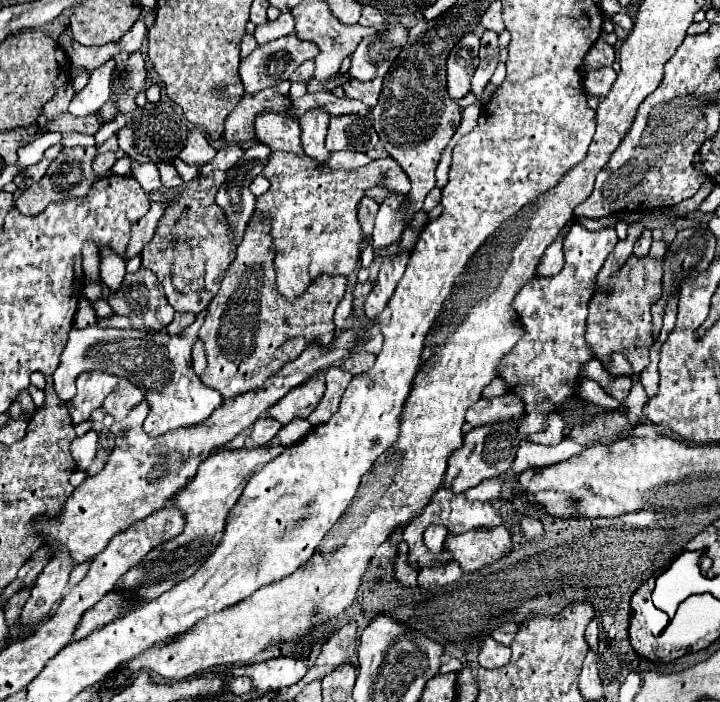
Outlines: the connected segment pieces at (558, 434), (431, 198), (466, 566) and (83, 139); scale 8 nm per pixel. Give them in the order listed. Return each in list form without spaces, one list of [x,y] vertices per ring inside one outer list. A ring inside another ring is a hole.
[[[550,413],[546,431],[536,433],[536,435],[528,435],[526,439],[530,439],[532,443],[540,443],[540,445],[550,445],[552,447],[552,445],[558,445],[564,439],[562,437],[562,427],[564,427],[562,417],[558,413]]]
[[[435,187],[427,195],[422,210],[426,213],[429,213],[433,208],[435,208],[441,200],[441,189]]]
[[[500,525],[446,537],[446,549],[460,563],[464,573],[478,573],[512,551],[510,531]]]
[[[72,132],[64,135],[61,145],[62,147],[95,146],[95,139],[94,136]]]

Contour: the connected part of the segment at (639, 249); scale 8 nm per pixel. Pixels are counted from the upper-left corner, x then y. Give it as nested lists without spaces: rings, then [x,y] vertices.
[[[646,229],[644,233],[642,233],[642,237],[636,241],[636,245],[634,245],[634,255],[636,257],[646,257],[648,255],[648,249],[650,249],[650,243],[652,243],[652,231],[650,229]]]

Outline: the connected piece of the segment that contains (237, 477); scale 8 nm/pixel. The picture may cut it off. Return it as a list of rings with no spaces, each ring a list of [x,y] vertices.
[[[258,447],[258,449],[234,449],[234,451],[224,449],[202,461],[194,481],[186,489],[182,489],[170,503],[186,513],[184,533],[168,541],[166,545],[160,545],[160,549],[148,553],[148,557],[140,565],[130,569],[118,585],[128,595],[136,595],[144,603],[160,597],[180,581],[192,577],[200,569],[200,565],[214,553],[216,545],[220,545],[228,513],[232,505],[236,505],[236,501],[240,499],[240,493],[244,491],[248,479],[256,471],[260,471],[268,461],[276,459],[280,451],[284,451],[284,447]]]

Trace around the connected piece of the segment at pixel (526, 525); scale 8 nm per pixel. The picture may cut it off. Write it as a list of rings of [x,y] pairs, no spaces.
[[[520,517],[520,525],[522,525],[522,531],[526,535],[526,539],[538,539],[542,537],[542,523],[536,521],[536,519],[530,519],[530,517]]]

